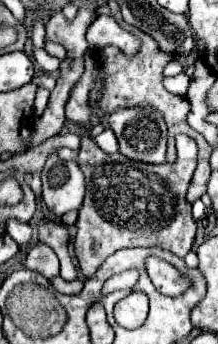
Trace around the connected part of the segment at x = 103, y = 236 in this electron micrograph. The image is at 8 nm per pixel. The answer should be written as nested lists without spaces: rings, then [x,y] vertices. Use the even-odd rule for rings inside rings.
[[[82,127],[82,129],[84,129],[84,133],[82,133],[82,143],[80,143],[80,153],[78,153],[78,167],[82,169],[82,173],[84,173],[84,177],[86,177],[86,197],[84,197],[84,203],[82,203],[80,213],[78,213],[78,221],[76,221],[76,229],[78,229],[78,233],[76,233],[76,239],[74,239],[76,259],[78,259],[78,263],[80,263],[80,271],[82,271],[82,275],[84,275],[84,277],[92,277],[92,275],[100,269],[100,265],[102,265],[112,253],[116,253],[118,249],[126,249],[126,247],[162,247],[162,249],[174,253],[174,255],[180,257],[180,259],[186,257],[186,253],[190,251],[190,247],[192,247],[192,243],[194,243],[194,237],[196,237],[196,221],[192,219],[190,205],[184,201],[184,199],[186,199],[188,183],[190,183],[192,173],[194,173],[194,169],[196,169],[196,151],[198,151],[198,147],[196,147],[194,139],[190,139],[190,137],[186,137],[186,135],[177,135],[176,163],[174,163],[174,165],[168,165],[168,163],[166,163],[166,165],[160,165],[160,167],[150,167],[150,165],[146,165],[146,163],[134,163],[134,161],[124,163],[124,159],[110,159],[110,157],[96,145],[96,141],[90,137],[90,127]]]

